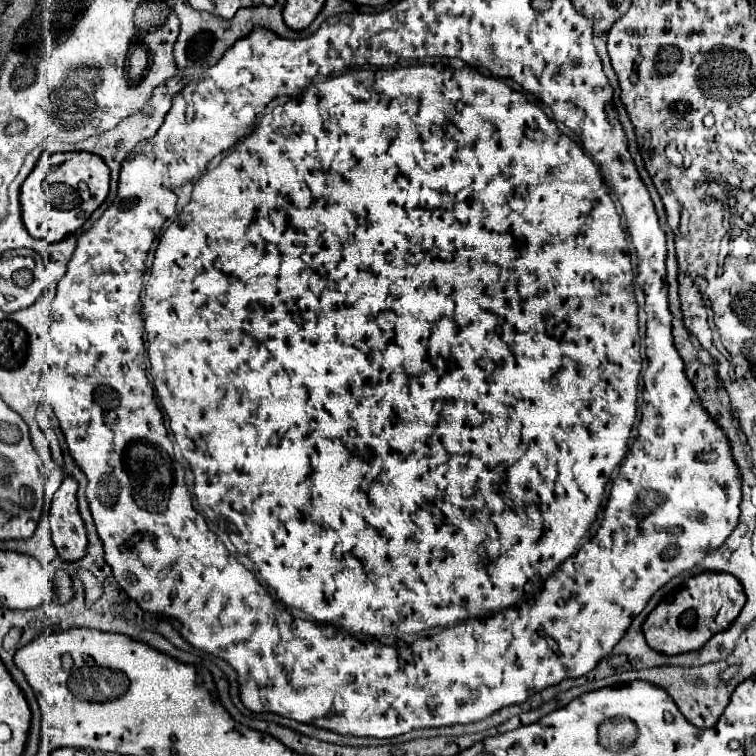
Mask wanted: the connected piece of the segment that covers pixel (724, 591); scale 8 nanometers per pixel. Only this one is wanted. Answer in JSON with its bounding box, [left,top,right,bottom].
[642,571,746,655]

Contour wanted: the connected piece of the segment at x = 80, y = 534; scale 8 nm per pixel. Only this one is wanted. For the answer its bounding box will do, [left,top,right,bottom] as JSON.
[50,477,88,561]

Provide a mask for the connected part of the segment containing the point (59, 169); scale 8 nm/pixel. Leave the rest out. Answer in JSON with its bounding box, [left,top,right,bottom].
[20,153,110,243]

